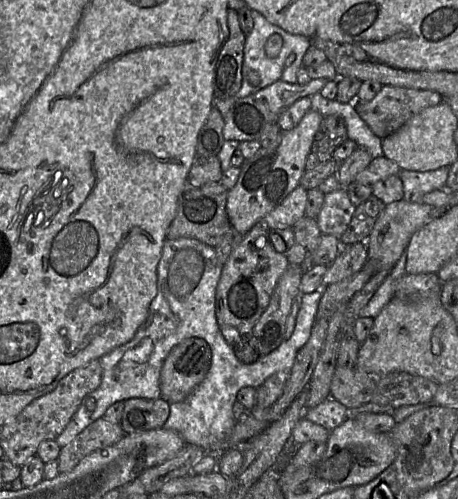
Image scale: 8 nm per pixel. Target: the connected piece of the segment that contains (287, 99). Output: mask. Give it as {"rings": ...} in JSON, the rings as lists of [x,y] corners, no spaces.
{"rings":[[[280,79],[253,94],[238,99],[224,117],[224,139],[238,142],[259,140],[267,128],[277,124],[278,118],[285,109],[302,97],[320,93],[327,82],[328,80],[325,79],[311,79],[306,85],[299,85]]]}

